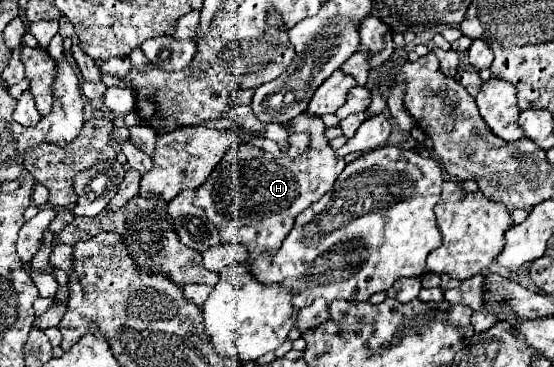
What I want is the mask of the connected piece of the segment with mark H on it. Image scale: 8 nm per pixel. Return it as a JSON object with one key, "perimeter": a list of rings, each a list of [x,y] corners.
{"perimeter":[[[305,113],[297,115],[293,121],[287,123],[287,133],[301,133],[307,131],[309,133],[309,147],[307,151],[303,151],[299,157],[279,157],[275,159],[271,153],[265,153],[263,149],[251,145],[251,143],[241,143],[235,147],[229,147],[223,155],[223,159],[219,161],[219,165],[215,167],[215,171],[207,177],[207,181],[195,191],[195,205],[201,207],[207,215],[207,219],[217,225],[219,235],[221,235],[221,243],[239,243],[243,245],[251,259],[257,257],[259,253],[265,251],[275,251],[281,241],[285,239],[285,235],[289,233],[289,229],[293,227],[295,217],[307,209],[311,203],[319,201],[335,183],[335,179],[339,177],[339,173],[345,167],[345,161],[341,157],[335,155],[335,151],[329,147],[327,137],[323,135],[325,125],[321,123],[319,117],[309,117]]]}

